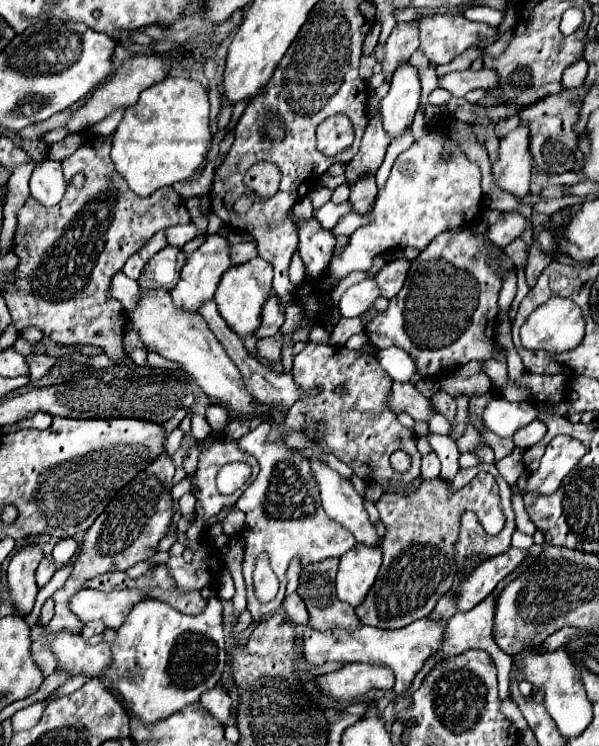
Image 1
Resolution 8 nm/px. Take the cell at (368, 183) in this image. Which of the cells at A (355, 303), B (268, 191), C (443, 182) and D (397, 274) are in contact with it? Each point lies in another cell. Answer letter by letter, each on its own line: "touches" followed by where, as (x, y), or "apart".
A: apart
B: apart
C: touches (374, 201)
D: apart

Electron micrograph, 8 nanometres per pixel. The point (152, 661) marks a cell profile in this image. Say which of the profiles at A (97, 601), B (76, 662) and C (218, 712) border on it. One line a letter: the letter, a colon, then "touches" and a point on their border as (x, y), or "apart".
A: touches (130, 611)
B: touches (110, 661)
C: touches (206, 691)

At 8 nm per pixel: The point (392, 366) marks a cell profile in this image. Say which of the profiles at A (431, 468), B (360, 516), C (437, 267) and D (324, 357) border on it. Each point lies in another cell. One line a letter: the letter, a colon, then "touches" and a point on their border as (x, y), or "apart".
A: apart
B: apart
C: touches (403, 351)
D: touches (382, 367)

